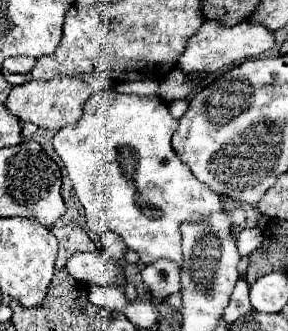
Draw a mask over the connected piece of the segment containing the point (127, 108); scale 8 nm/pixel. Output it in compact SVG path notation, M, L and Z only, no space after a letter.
M99 91L93 97L89 97L79 121L61 127L53 137L53 147L61 157L67 175L73 183L73 191L85 209L87 219L86 228L83 230L89 238L97 238L97 235L101 235L107 229L115 231L117 235L121 235L127 247L137 251L141 263L145 265L157 259L171 259L175 263L181 263L183 255L179 225L185 219L201 219L201 213L213 213L223 209L219 195L207 189L205 183L197 181L189 167L173 153L171 137L177 131L177 127L179 121L169 113L169 107L159 97Z

